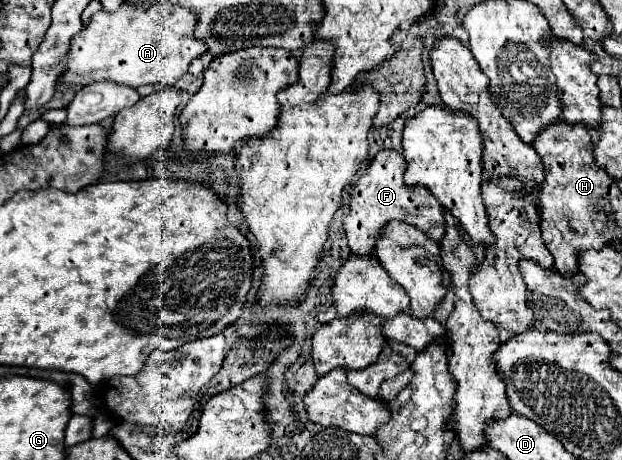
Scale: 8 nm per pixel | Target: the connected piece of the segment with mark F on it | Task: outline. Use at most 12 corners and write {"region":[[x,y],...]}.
{"region":[[381,150],[351,190],[351,252],[373,254],[383,224],[403,218],[443,238],[443,208],[403,182],[405,158]]}

